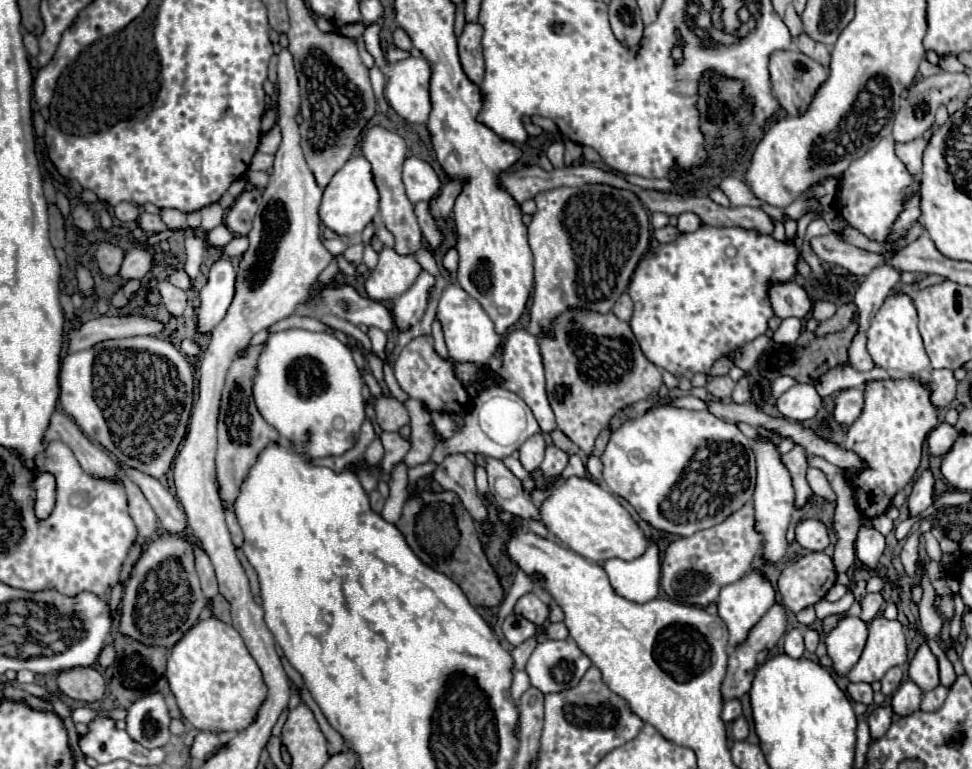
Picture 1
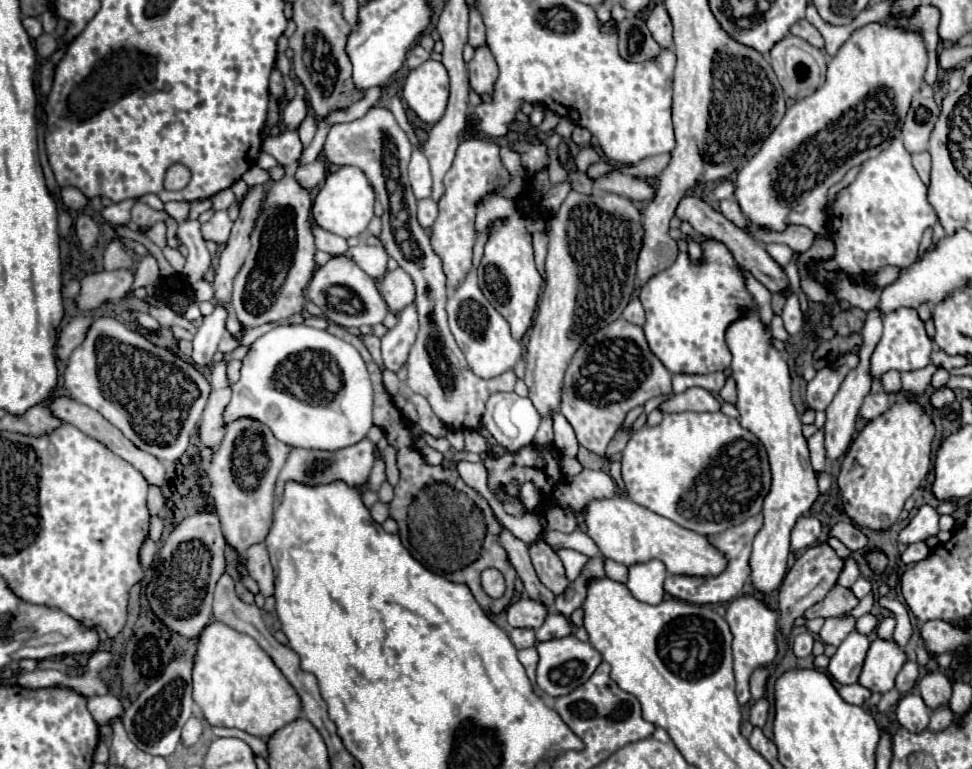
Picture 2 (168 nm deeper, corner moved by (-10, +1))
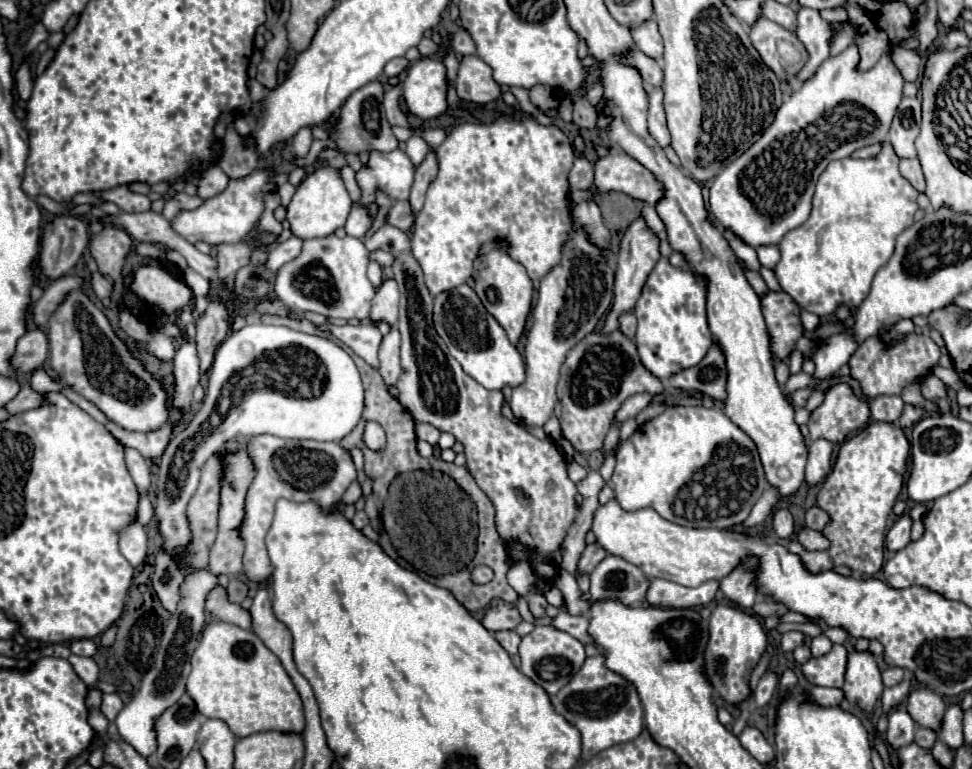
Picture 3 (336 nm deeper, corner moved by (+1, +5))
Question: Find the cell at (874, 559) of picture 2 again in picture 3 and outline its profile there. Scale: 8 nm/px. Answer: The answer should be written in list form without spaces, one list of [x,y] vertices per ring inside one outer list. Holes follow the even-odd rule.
[[[870,421],[868,427],[842,443],[834,469],[828,473],[818,493],[818,507],[830,515],[830,523],[822,531],[830,539],[828,551],[806,551],[798,541],[788,545],[810,573],[822,573],[834,565],[846,565],[854,573],[874,575],[882,567],[884,531],[892,505],[904,485],[906,459],[910,443],[904,431],[888,421]]]

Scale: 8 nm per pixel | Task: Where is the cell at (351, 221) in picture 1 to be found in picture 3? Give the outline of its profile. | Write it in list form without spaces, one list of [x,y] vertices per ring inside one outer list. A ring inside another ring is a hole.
[[[318,167],[314,173],[304,177],[298,185],[290,205],[288,205],[288,223],[296,237],[300,239],[314,239],[314,237],[328,237],[336,229],[344,227],[352,209],[350,193],[342,181],[342,175],[334,167]]]

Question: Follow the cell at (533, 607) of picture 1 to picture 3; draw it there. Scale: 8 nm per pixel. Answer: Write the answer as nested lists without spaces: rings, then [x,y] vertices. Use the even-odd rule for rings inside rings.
[[[500,601],[496,607],[490,607],[482,619],[488,631],[502,631],[502,629],[516,629],[522,623],[522,615],[518,613],[516,605]]]

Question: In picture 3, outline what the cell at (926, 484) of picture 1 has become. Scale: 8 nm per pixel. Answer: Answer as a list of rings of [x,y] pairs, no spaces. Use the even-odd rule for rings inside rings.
[[[904,513],[888,531],[886,535],[886,547],[890,551],[900,551],[910,543],[910,527],[912,527],[912,517]]]

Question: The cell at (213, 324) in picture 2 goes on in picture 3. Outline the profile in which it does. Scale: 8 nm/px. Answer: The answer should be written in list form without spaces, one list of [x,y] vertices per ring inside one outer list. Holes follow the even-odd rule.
[[[186,341],[178,347],[174,355],[174,377],[176,391],[172,397],[172,405],[180,409],[188,409],[192,403],[192,389],[200,381],[200,357],[196,351],[196,341]]]

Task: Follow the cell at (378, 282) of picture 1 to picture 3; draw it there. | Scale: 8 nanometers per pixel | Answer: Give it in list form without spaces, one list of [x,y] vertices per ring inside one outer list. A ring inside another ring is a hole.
[[[384,279],[382,285],[376,289],[376,297],[372,301],[370,319],[386,321],[388,325],[396,323],[398,317],[398,285],[394,279]]]

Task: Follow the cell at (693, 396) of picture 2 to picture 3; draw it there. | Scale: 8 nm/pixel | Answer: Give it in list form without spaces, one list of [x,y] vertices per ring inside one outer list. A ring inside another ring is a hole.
[[[638,393],[638,395],[628,397],[628,401],[624,401],[624,405],[618,409],[616,421],[622,425],[626,419],[636,417],[652,399],[654,399],[654,395],[650,395],[650,393]]]

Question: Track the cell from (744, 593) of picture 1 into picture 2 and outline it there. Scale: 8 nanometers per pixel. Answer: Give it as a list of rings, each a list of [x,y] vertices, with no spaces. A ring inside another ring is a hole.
[[[739,597],[733,599],[727,605],[727,613],[725,613],[725,621],[729,623],[729,629],[733,633],[733,671],[735,671],[735,679],[737,679],[737,699],[741,705],[745,705],[751,695],[749,695],[749,677],[751,673],[765,665],[771,663],[777,655],[777,613],[767,609],[761,601],[757,601],[755,597]]]

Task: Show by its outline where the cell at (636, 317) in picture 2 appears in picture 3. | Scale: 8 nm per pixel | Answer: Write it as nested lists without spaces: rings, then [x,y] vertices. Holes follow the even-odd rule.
[[[626,311],[618,317],[618,321],[620,321],[620,331],[628,337],[634,337],[634,333],[636,333],[636,315],[632,311]]]

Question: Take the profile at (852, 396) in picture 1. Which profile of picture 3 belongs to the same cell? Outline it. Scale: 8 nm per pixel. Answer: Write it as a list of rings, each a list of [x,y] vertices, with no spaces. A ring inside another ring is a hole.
[[[880,395],[876,399],[872,399],[870,403],[870,413],[874,421],[890,421],[896,423],[900,413],[902,413],[904,401],[896,395]]]

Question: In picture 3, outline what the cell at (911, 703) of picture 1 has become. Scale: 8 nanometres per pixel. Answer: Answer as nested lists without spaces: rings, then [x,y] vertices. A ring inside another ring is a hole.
[[[896,707],[888,713],[886,743],[894,749],[908,745],[914,741],[914,729],[916,729],[916,721],[910,717],[910,713],[904,707]]]

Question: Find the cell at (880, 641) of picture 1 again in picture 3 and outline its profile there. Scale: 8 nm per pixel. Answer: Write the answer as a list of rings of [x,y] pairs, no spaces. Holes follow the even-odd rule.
[[[854,651],[848,655],[846,681],[842,689],[850,703],[858,705],[862,711],[872,711],[876,699],[884,691],[884,685],[876,659],[870,651]]]

